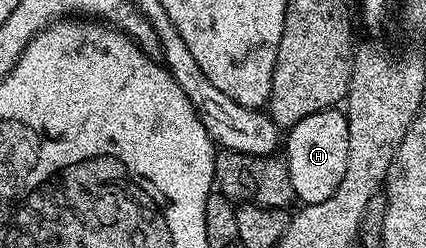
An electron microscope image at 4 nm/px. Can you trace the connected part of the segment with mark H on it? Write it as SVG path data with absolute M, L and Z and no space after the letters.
M340 108L314 112L291 126L286 134L286 146L287 142L286 161L296 198L304 204L330 200L338 184L342 184L342 176L346 176L346 156L350 152L347 113Z

